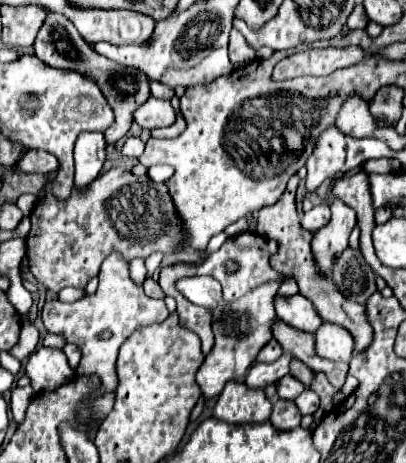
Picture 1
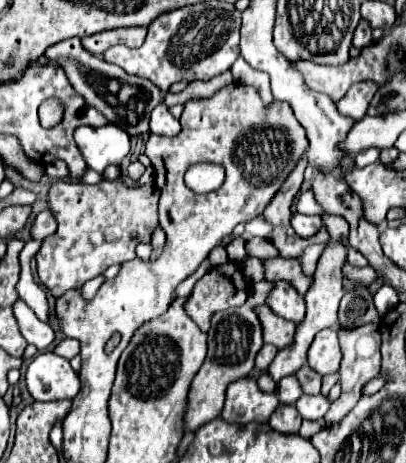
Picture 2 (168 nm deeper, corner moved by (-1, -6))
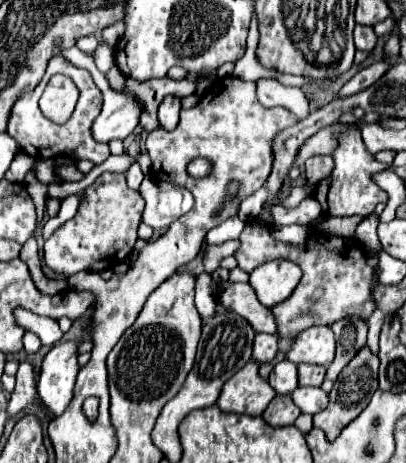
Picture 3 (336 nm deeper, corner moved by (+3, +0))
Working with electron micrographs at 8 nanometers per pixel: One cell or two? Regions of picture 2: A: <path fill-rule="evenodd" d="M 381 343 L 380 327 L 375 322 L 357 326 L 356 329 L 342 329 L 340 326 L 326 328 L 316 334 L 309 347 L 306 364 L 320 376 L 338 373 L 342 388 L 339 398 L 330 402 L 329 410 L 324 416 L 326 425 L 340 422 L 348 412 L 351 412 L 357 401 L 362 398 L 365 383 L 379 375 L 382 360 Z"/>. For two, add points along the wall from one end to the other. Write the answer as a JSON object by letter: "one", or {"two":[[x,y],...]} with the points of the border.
{"A":{"two":[[338,326],[337,338],[341,351],[338,372]]}}

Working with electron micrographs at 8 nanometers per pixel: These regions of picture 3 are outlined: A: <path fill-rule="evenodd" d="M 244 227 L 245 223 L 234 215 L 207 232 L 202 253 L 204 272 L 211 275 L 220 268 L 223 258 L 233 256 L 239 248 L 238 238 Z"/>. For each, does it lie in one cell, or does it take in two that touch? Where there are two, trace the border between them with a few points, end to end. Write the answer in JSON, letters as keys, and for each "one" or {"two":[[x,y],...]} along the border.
{"A":{"two":[[237,239],[229,238],[219,243],[205,244]]}}

